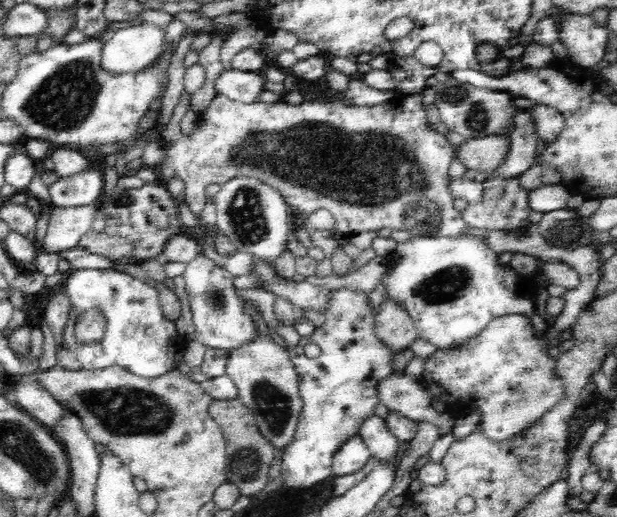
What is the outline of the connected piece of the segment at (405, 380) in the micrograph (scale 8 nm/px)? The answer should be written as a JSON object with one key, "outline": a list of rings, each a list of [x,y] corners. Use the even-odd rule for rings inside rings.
{"outline":[[[394,372],[381,379],[378,386],[378,398],[389,411],[397,411],[399,415],[405,415],[407,419],[414,420],[415,422],[428,421],[435,425],[437,430],[439,430],[440,436],[452,432],[456,418],[448,411],[437,412],[431,405],[432,397],[429,396],[427,389],[417,380],[408,377],[405,372]]]}

